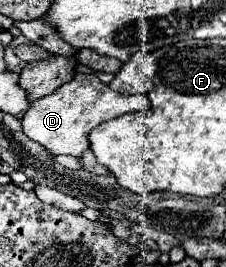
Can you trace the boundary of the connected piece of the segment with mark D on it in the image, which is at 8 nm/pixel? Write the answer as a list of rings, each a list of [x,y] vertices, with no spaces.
[[[76,73],[72,81],[64,83],[52,95],[36,99],[24,113],[22,127],[30,139],[40,143],[50,153],[80,157],[84,149],[88,149],[88,133],[92,127],[124,113],[148,109],[150,103],[144,95],[122,95],[112,91],[110,85],[102,83],[96,73]]]

